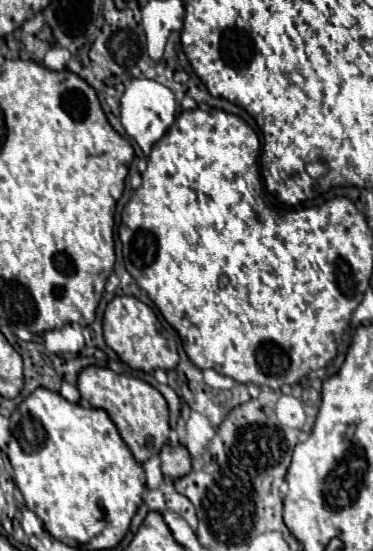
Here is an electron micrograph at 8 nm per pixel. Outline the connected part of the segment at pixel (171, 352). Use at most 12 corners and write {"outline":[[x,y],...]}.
{"outline":[[133,295],[103,313],[107,345],[133,369],[169,371],[175,337]]}

